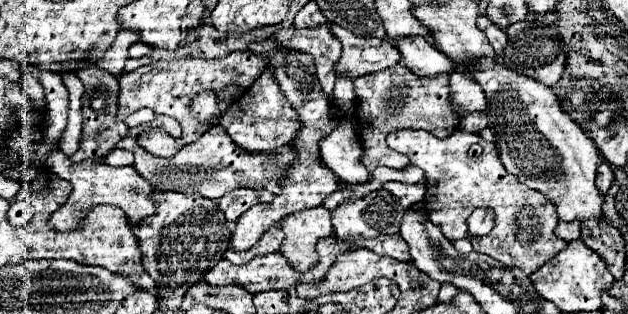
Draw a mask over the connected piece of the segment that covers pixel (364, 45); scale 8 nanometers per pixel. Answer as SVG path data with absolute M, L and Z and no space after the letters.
M332 25L332 33L342 41L342 57L336 63L336 73L340 75L366 75L376 73L386 67L394 67L402 55L394 43L376 37L358 37L352 31Z

